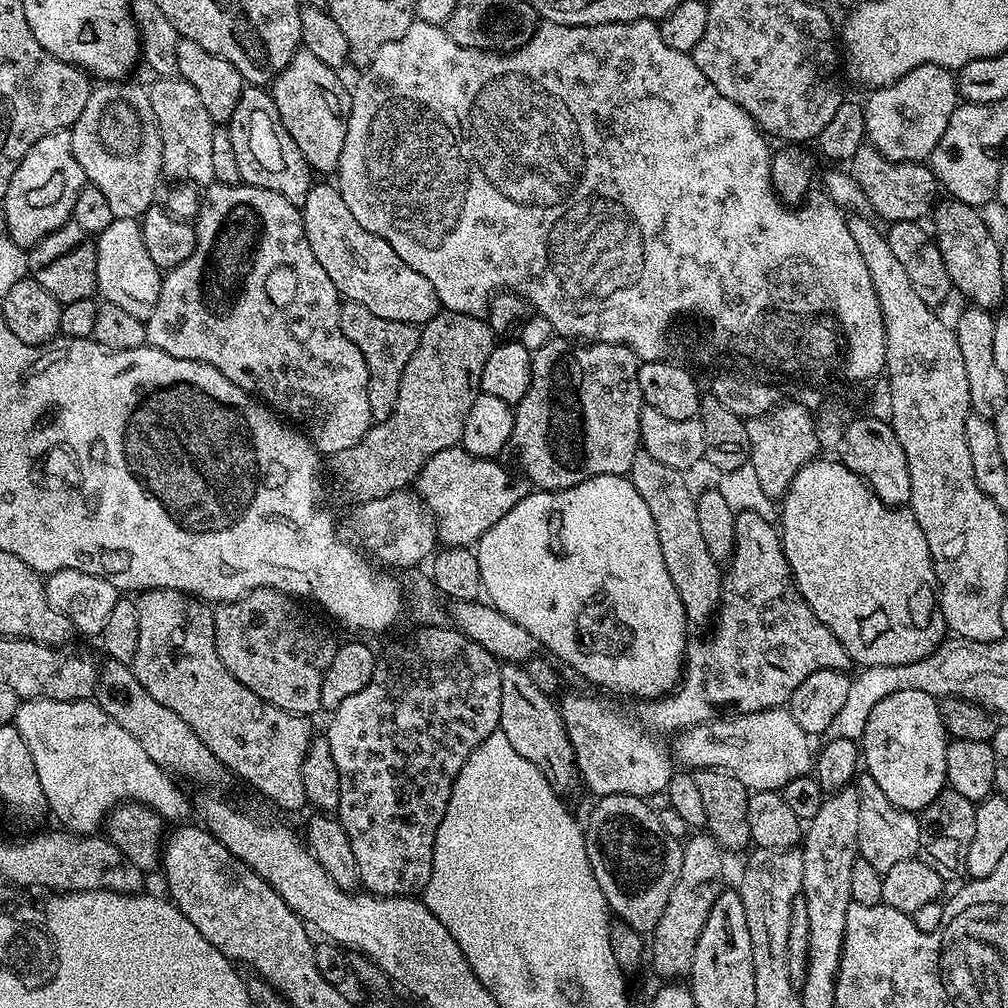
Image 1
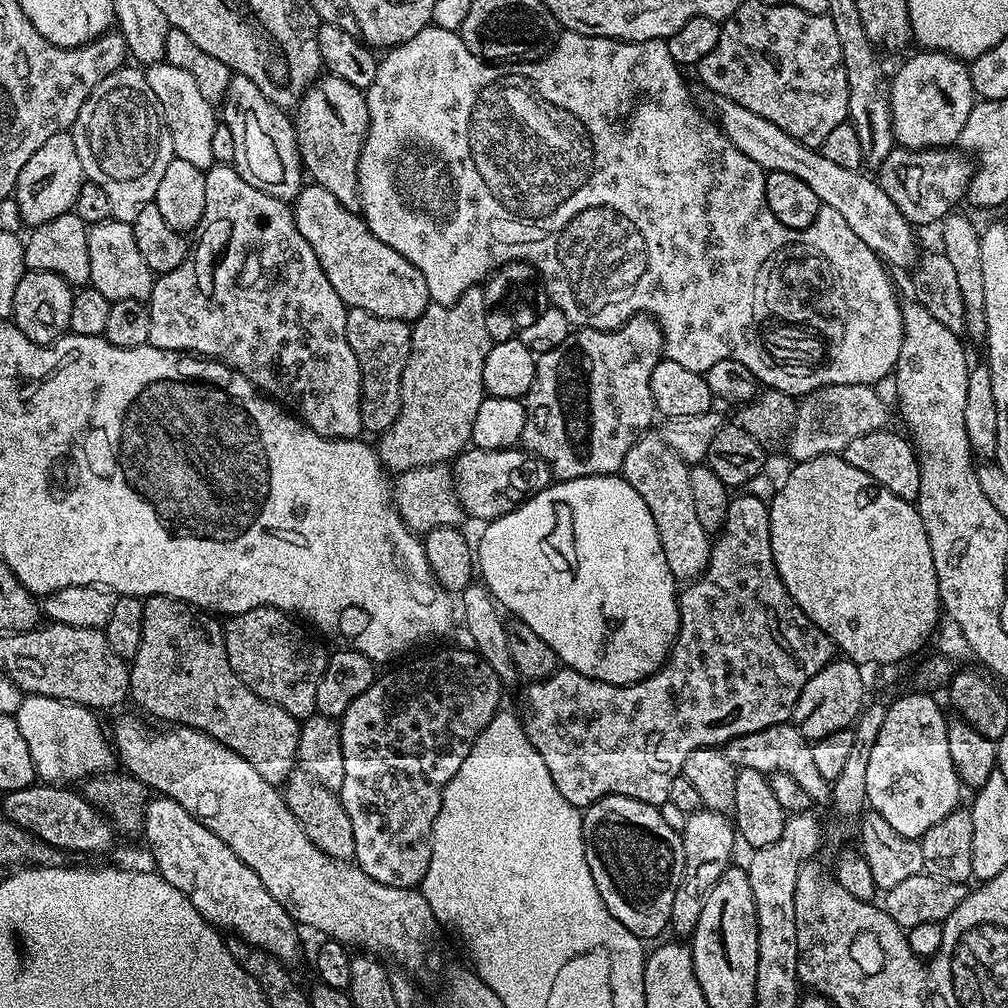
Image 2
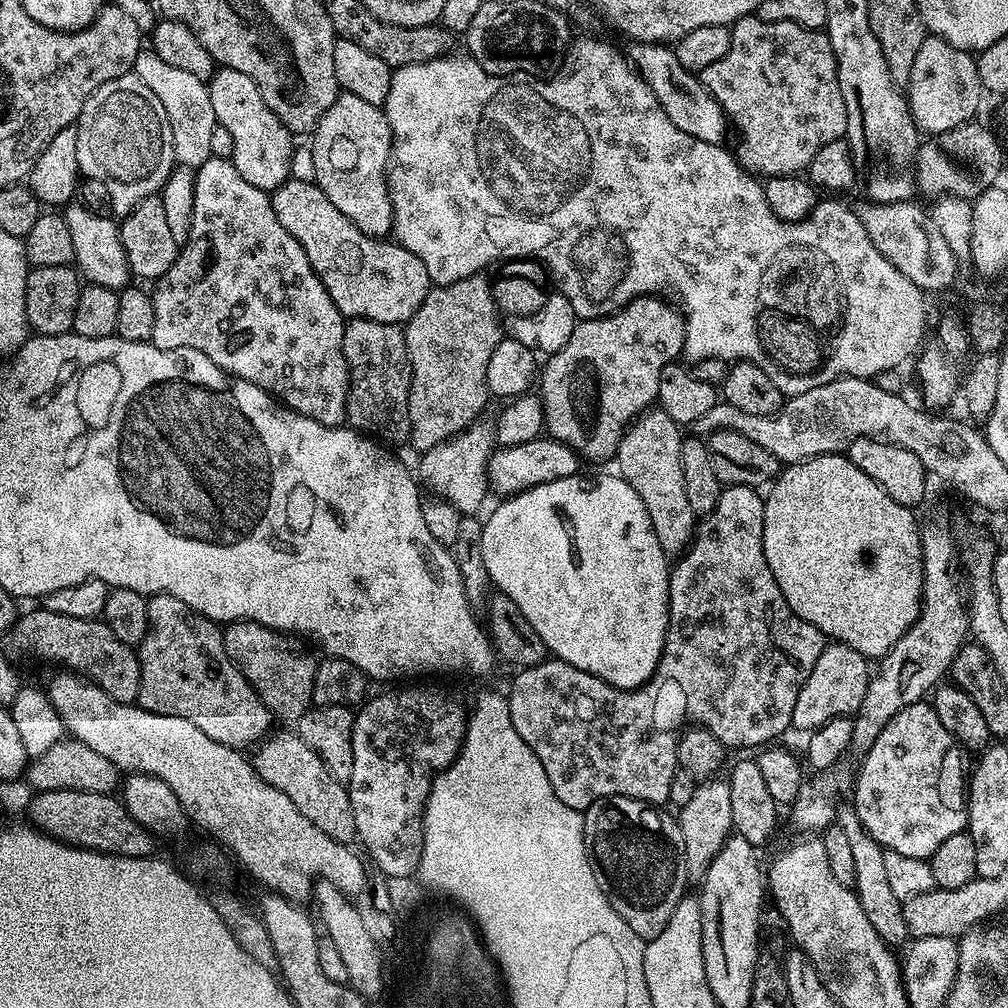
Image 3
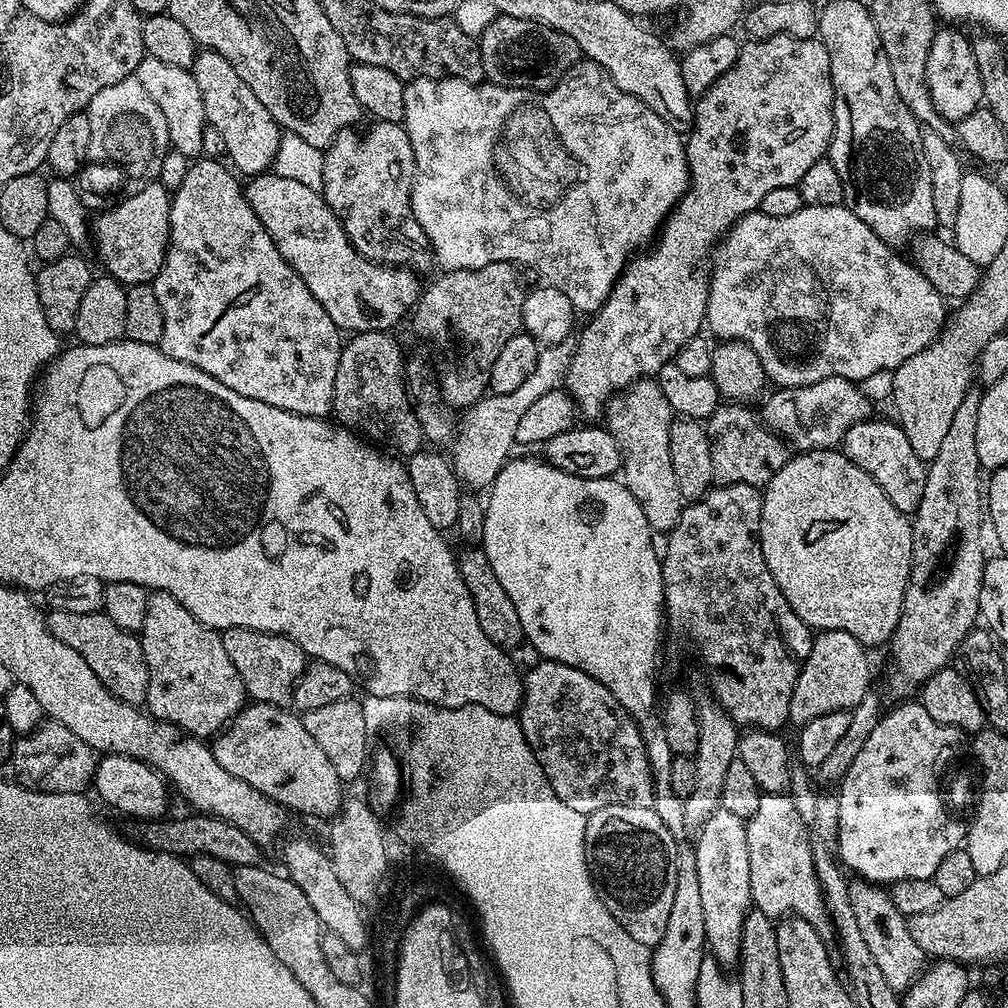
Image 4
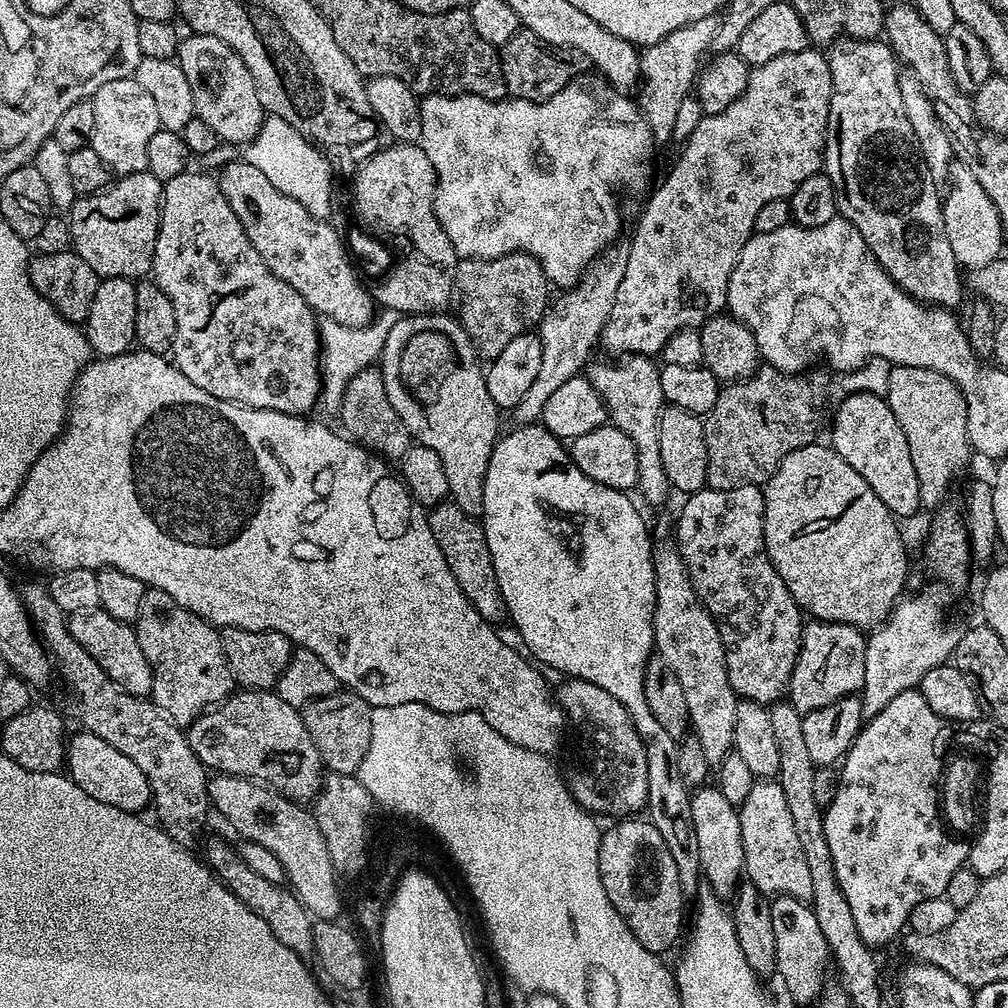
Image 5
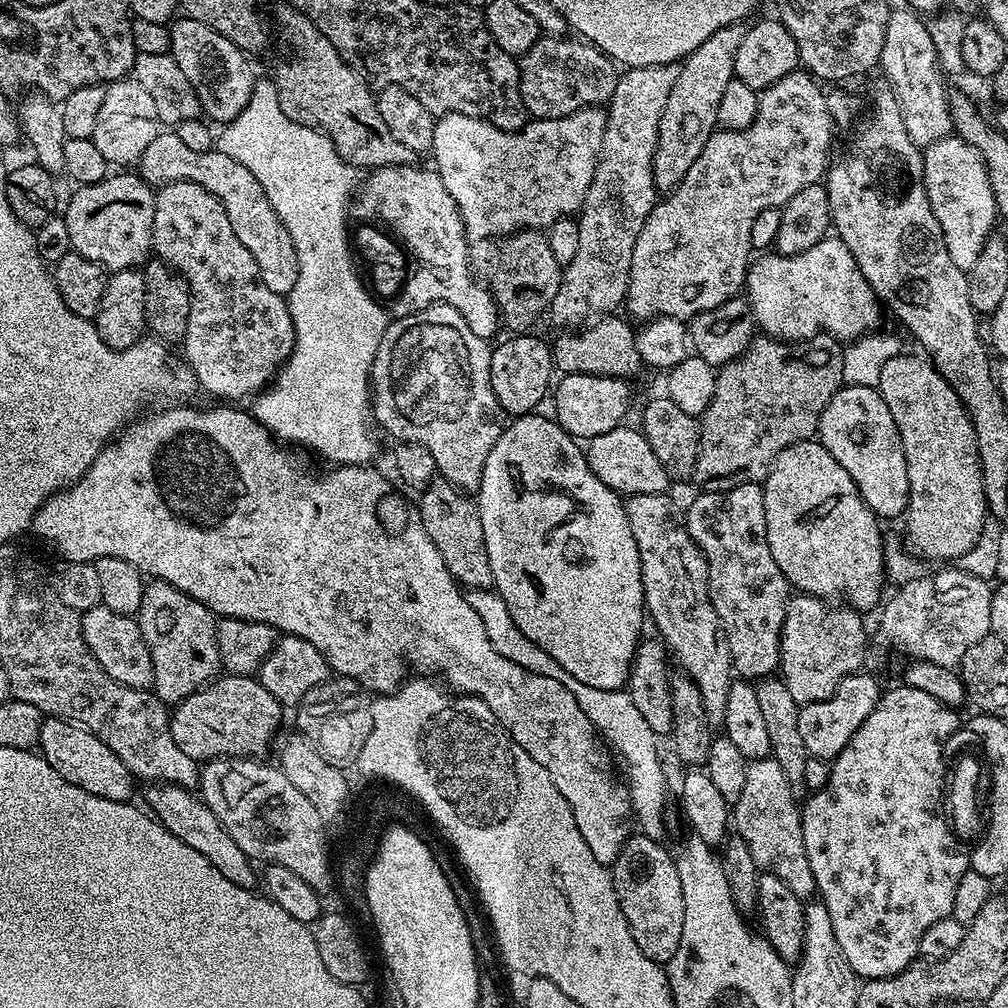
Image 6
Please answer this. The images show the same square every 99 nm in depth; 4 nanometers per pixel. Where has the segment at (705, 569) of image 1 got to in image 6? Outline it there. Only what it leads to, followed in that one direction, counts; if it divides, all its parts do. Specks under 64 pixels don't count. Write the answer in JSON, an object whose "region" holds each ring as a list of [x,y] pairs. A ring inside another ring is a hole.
{"region":[[[604,314],[579,330],[560,334],[564,336],[558,337],[556,344],[551,345],[555,367],[564,374],[581,372],[595,376],[632,378],[632,375],[642,368],[642,361],[636,349],[636,332],[631,328],[633,325],[623,315],[621,316]]]}

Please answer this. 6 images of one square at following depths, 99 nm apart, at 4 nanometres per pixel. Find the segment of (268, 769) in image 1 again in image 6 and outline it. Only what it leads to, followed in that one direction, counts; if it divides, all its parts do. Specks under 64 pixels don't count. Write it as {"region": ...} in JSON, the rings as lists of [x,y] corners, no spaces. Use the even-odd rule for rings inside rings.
{"region":[[[152,580],[145,583],[138,619],[142,638],[146,638],[146,646],[150,646],[150,658],[154,662],[152,688],[164,704],[169,706],[179,704],[199,688],[205,687],[221,671],[222,665],[218,654],[218,638],[216,637],[217,617],[205,604],[190,598],[190,594],[178,590],[165,580]]]}

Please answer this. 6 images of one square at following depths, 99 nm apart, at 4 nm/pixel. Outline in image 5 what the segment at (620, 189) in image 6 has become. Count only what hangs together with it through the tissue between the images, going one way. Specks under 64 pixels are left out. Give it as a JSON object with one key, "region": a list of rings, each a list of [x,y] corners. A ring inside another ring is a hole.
{"region":[[[706,16],[666,34],[658,42],[647,45],[640,52],[640,79],[638,81],[638,105],[644,113],[646,122],[652,127],[652,135],[657,141],[673,139],[674,118],[678,114],[678,106],[693,91],[696,78],[702,68],[707,53],[714,42],[714,34],[718,34],[721,17]],[[612,246],[601,252],[588,267],[584,279],[573,288],[567,289],[561,295],[564,297],[557,304],[555,301],[545,312],[544,319],[538,325],[538,335],[542,342],[542,367],[538,370],[530,390],[526,390],[526,398],[522,398],[522,402],[518,402],[514,409],[517,425],[537,423],[544,415],[544,407],[550,394],[554,394],[554,390],[561,388],[565,382],[570,382],[570,378],[581,375],[593,359],[592,351],[598,348],[606,318],[610,318],[610,310],[614,307],[618,282],[622,282],[622,274],[626,274],[627,247],[616,247]]]}

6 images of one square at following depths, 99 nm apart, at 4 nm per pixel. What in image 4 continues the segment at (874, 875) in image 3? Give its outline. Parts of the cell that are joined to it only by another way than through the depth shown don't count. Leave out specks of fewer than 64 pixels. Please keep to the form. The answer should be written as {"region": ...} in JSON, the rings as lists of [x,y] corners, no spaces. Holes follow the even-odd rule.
{"region":[[[856,878],[849,883],[848,893],[850,894],[850,906],[854,909],[854,919],[857,920],[862,930],[862,938],[866,941],[866,947],[874,958],[878,970],[886,977],[886,983],[897,994],[903,994],[926,968],[926,957],[922,946],[914,942],[914,934],[910,934],[908,917],[904,916],[894,906],[891,895],[883,887]]]}

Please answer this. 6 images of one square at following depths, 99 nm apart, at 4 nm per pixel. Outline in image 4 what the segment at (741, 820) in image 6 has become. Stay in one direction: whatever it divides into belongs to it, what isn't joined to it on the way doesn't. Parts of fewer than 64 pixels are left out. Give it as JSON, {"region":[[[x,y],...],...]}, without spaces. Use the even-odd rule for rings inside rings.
{"region":[[[779,792],[761,795],[758,810],[746,821],[746,847],[750,850],[750,894],[754,907],[773,918],[800,916],[820,936],[831,937],[832,921],[814,870],[810,824],[798,814],[791,795]]]}

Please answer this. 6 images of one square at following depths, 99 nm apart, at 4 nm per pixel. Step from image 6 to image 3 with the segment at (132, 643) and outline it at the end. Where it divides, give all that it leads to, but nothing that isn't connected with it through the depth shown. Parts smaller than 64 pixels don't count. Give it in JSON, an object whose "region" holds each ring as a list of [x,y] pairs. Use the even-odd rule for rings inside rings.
{"region":[[[37,606],[33,612],[19,617],[6,633],[8,644],[24,656],[37,656],[49,660],[61,669],[75,672],[86,680],[97,684],[103,692],[110,694],[123,704],[135,704],[140,699],[140,657],[137,649],[114,638],[114,630],[106,626],[103,619],[66,618],[66,614],[54,614],[54,610]]]}

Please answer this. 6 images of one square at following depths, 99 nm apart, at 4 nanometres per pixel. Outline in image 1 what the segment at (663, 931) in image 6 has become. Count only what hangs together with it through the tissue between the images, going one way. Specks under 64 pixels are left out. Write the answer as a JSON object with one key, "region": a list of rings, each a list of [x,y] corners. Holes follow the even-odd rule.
{"region":[[[601,796],[595,801],[596,809],[586,820],[584,845],[590,862],[590,870],[606,898],[611,915],[623,924],[629,924],[635,932],[650,934],[658,926],[658,918],[662,918],[662,910],[666,910],[666,902],[670,902],[670,890],[678,882],[678,874],[682,870],[681,841],[676,841],[664,829],[662,821],[656,817],[647,799],[638,796]]]}

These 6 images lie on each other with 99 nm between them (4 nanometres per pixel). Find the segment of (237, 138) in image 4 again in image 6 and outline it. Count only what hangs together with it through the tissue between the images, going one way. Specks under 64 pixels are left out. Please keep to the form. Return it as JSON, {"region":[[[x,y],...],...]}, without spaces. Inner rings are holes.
{"region":[[[180,18],[171,25],[172,47],[170,55],[182,74],[190,78],[190,86],[194,86],[194,94],[198,98],[203,115],[209,121],[223,126],[229,124],[242,110],[246,110],[246,102],[250,102],[250,94],[256,88],[258,77],[252,73],[249,57],[230,38],[218,34],[206,22],[198,22]],[[180,20],[180,21],[179,21]],[[177,23],[177,24],[176,24]]]}

